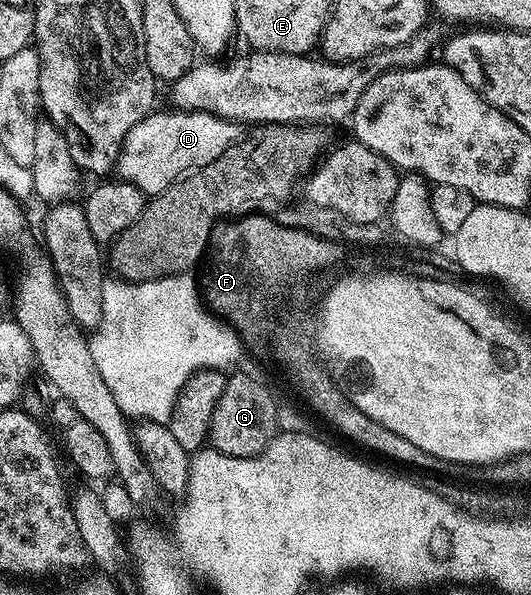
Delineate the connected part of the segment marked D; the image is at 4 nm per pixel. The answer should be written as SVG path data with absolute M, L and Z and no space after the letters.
M159 110L135 125L118 150L117 178L141 189L143 195L153 197L168 189L191 171L208 165L235 142L235 124L203 111Z

